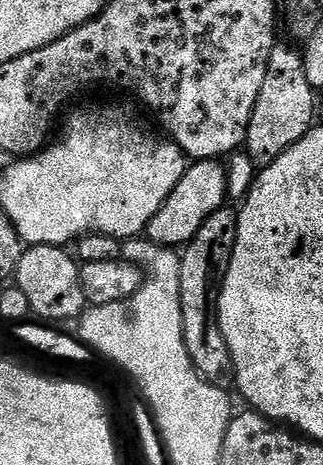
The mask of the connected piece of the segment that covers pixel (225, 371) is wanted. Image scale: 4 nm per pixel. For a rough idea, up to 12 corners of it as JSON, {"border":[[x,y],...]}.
{"border":[[212,212],[180,257],[188,356],[217,390],[230,353],[212,312],[232,260],[238,215]]}

